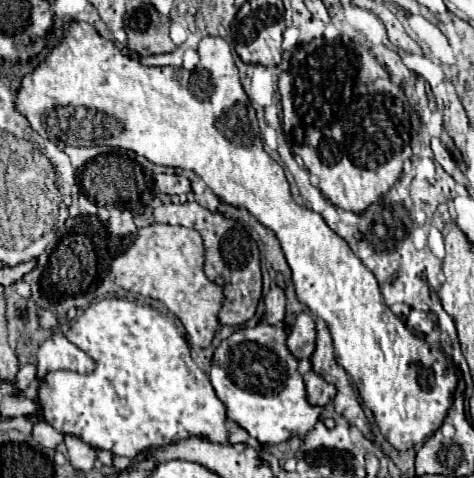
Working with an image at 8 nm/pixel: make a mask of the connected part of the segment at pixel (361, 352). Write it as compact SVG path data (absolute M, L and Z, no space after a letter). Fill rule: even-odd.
M72 22L66 28L64 40L22 80L22 88L16 92L16 108L42 138L50 138L52 142L62 140L70 146L114 146L146 156L160 166L194 170L222 202L244 206L264 226L274 230L292 268L298 300L306 304L316 318L322 318L328 324L334 338L336 362L352 378L384 438L396 450L422 446L424 440L442 426L452 406L458 384L456 372L448 366L446 356L438 348L432 350L426 340L412 334L406 324L392 314L382 300L374 274L360 264L348 244L328 228L324 218L292 200L282 166L262 148L256 112L240 84L238 68L226 40L206 36L199 42L198 54L198 72L186 72L184 68L172 66L144 66L140 60L124 56L112 40L102 38L90 24ZM218 128L228 128L228 138Z

